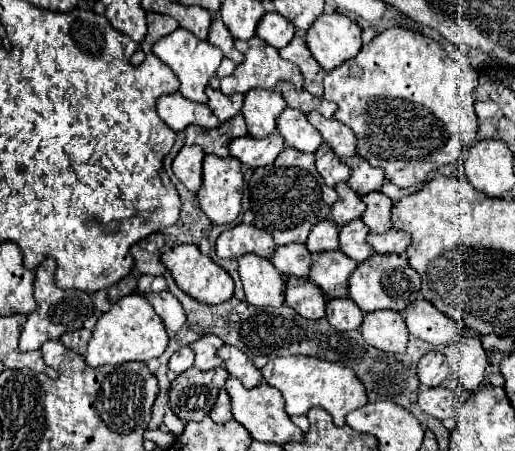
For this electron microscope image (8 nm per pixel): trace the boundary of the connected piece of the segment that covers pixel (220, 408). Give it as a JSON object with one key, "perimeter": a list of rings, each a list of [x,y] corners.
{"perimeter":[[[219,390],[219,398],[217,398],[213,410],[209,412],[209,416],[211,416],[211,420],[215,420],[215,422],[219,422],[219,424],[233,420],[233,414],[231,414],[231,402],[229,402],[229,396],[227,396],[225,390]]]}

